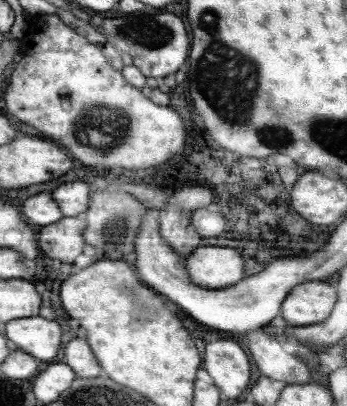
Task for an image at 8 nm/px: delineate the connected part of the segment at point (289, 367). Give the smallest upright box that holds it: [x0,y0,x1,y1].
[239,331,311,385]

